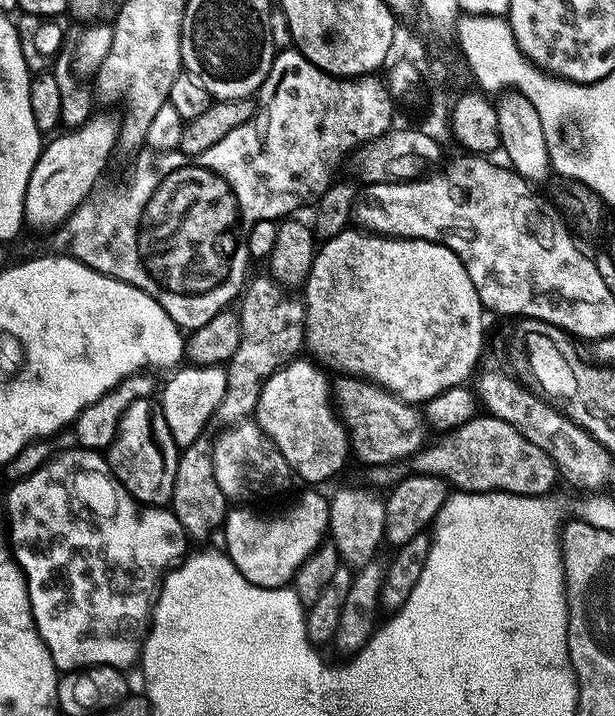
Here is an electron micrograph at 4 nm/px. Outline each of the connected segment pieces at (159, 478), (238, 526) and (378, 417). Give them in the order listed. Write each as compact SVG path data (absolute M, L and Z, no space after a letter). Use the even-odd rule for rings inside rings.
M151 399L136 400L120 417L120 429L112 439L112 444L106 450L108 465L118 482L139 504L145 506L168 506L172 503L174 494L174 474L178 470L181 449L174 442L174 434L170 434L170 426L166 426L166 418L162 414L159 403Z
M320 490L304 492L289 508L277 516L263 516L251 512L244 506L236 506L224 517L223 551L234 562L234 566L251 584L263 588L285 587L295 577L298 566L306 562L312 551L322 543L328 527L329 497Z
M351 374L339 377L340 385L334 388L334 404L338 409L340 418L348 429L350 439L350 452L364 464L393 464L400 462L400 454L407 454L408 450L418 442L416 438L400 438L404 434L404 420L410 420L410 428L414 426L416 418L410 410L394 404L390 400L390 391L378 384L373 384L363 378L357 378ZM400 412L410 412L402 418Z

